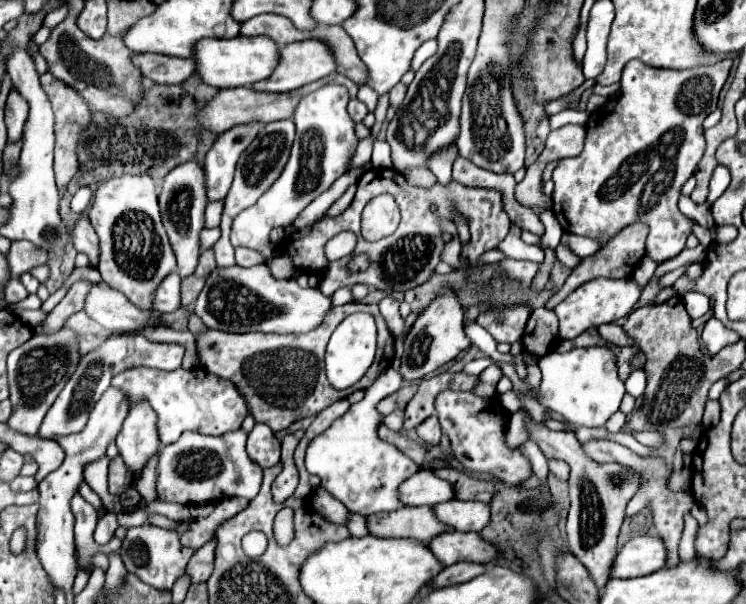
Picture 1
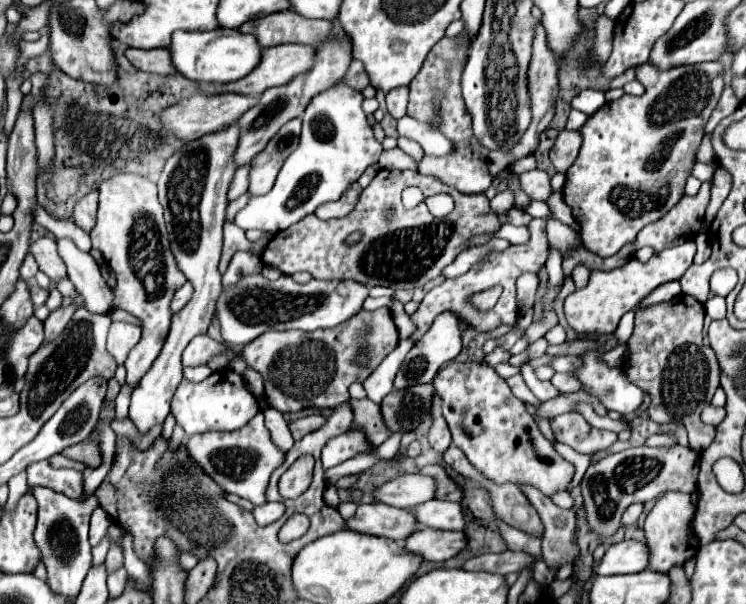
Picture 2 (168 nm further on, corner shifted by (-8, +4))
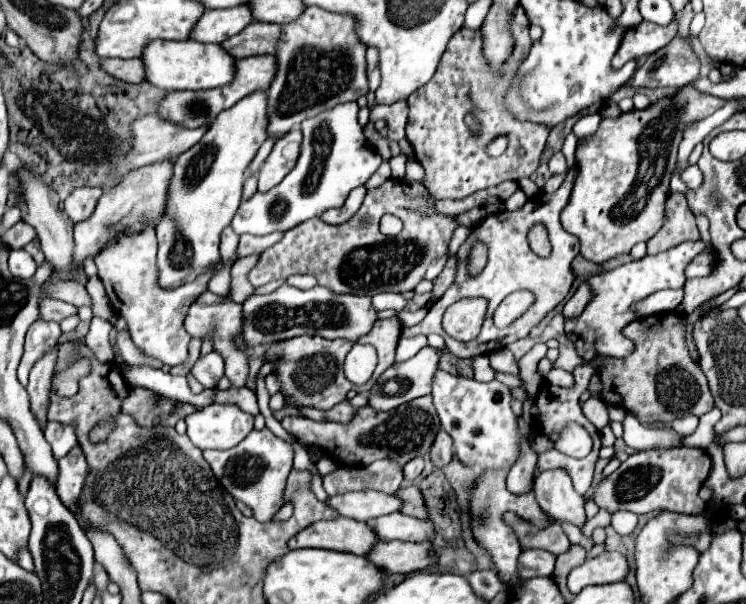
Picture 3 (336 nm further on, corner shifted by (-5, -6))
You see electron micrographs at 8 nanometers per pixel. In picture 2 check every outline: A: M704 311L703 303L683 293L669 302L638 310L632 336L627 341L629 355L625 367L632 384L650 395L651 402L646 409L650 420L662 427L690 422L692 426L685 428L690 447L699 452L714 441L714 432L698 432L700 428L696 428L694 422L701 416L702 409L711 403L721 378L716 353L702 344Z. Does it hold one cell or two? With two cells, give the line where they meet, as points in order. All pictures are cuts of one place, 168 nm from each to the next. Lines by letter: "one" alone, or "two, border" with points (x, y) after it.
A: one

